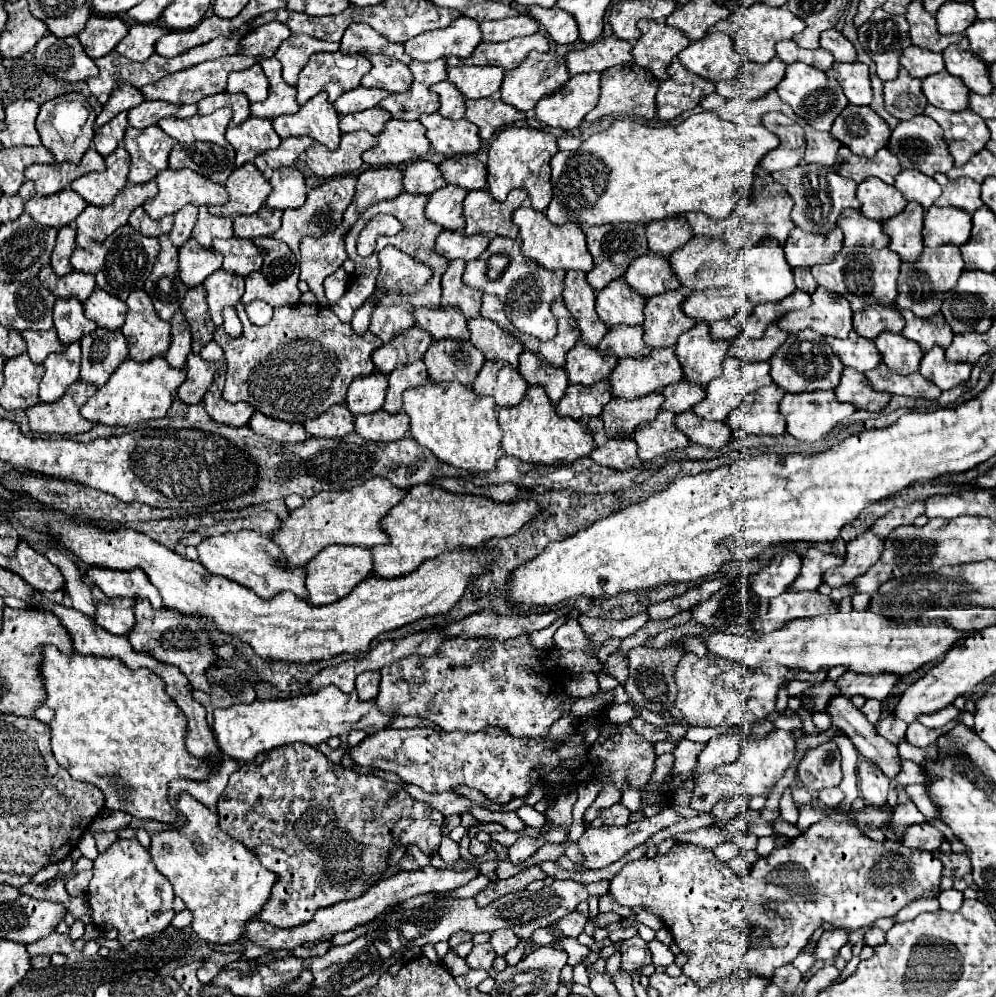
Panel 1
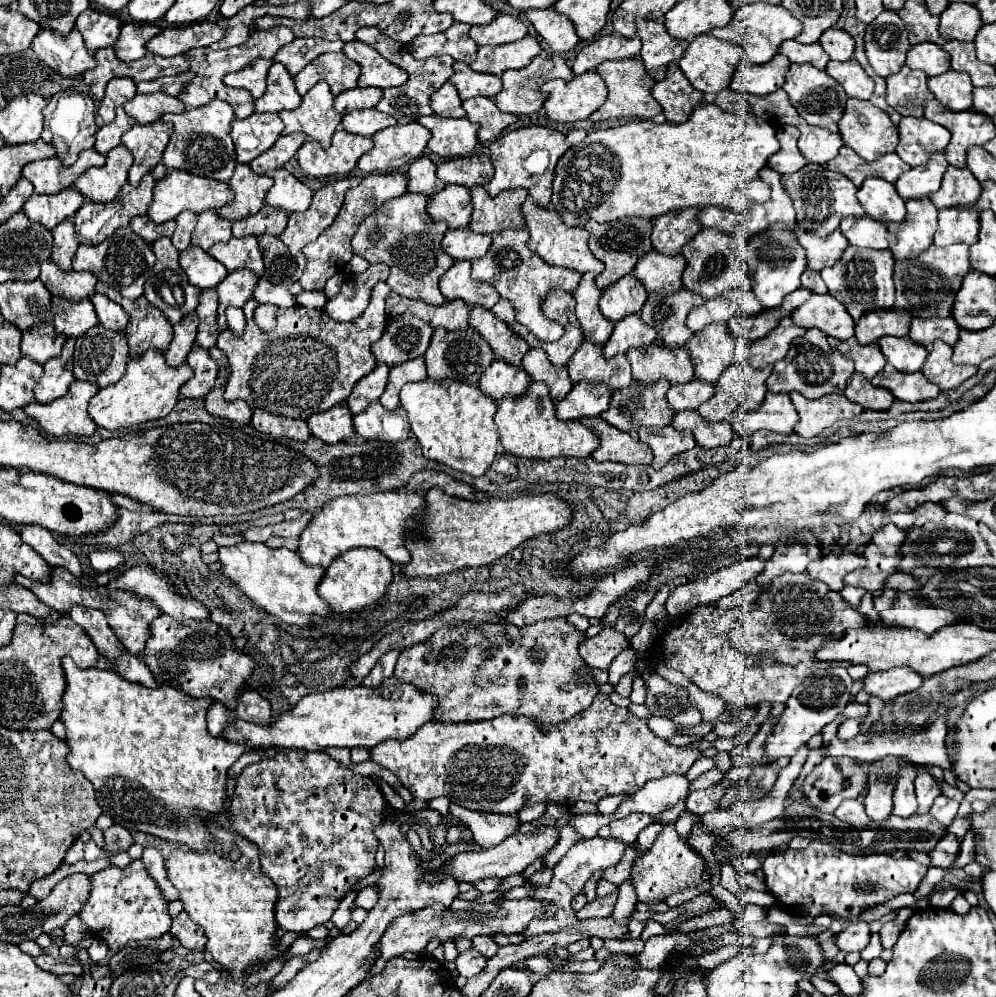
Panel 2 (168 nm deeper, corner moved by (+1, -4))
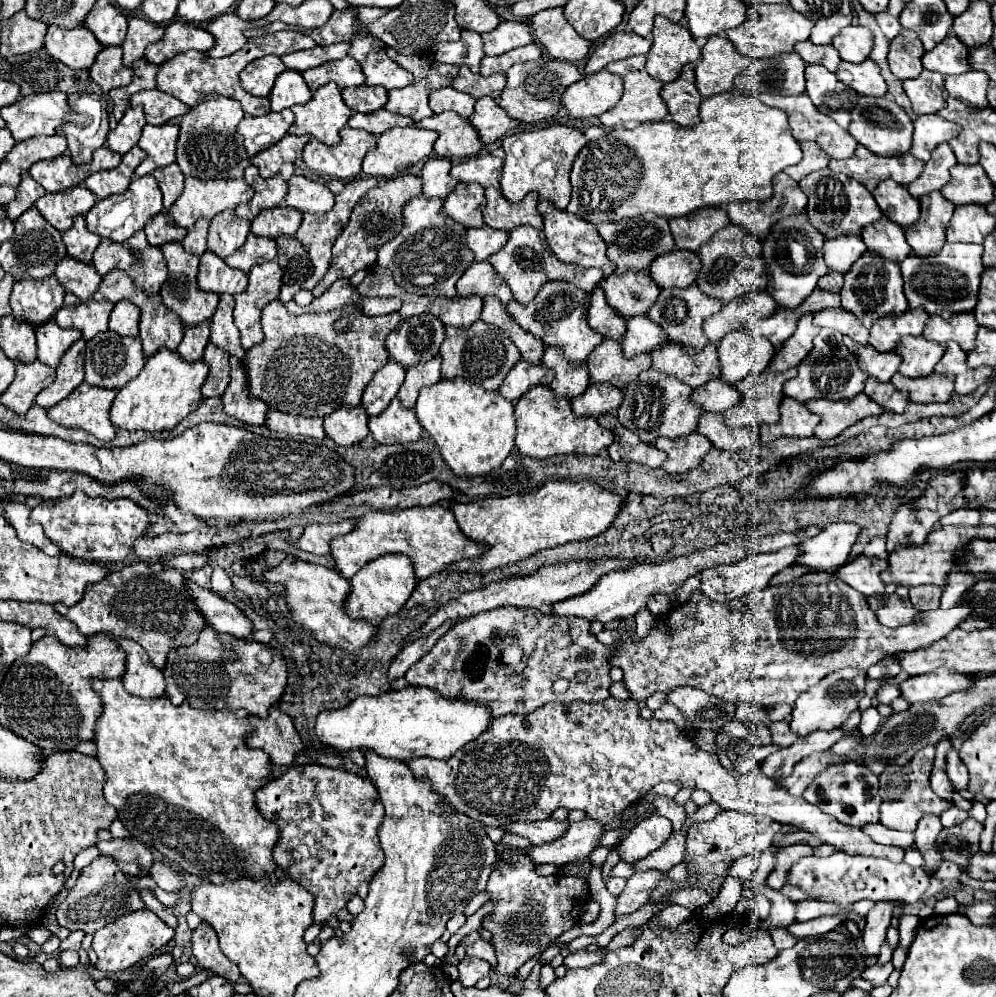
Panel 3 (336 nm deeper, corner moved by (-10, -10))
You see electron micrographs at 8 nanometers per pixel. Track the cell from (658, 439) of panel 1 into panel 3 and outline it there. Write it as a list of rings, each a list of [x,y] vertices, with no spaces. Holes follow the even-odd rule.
[[[691,433],[687,437],[679,437],[679,439],[659,437],[655,441],[655,447],[667,453],[663,469],[667,473],[677,475],[677,473],[695,469],[699,465],[699,461],[703,459],[703,455],[709,453],[711,441],[701,433]]]

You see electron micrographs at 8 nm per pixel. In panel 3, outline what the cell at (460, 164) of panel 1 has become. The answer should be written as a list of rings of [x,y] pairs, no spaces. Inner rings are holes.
[[[493,155],[471,157],[453,165],[451,169],[451,175],[457,181],[479,183],[481,187],[499,187],[501,173],[503,173],[503,159]]]

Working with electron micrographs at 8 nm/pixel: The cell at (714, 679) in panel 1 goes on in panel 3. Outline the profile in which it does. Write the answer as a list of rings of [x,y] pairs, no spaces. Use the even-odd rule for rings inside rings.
[[[813,571],[799,579],[793,579],[793,583],[771,585],[763,591],[755,591],[727,603],[711,601],[697,589],[691,593],[691,599],[687,603],[669,611],[667,617],[657,619],[647,639],[639,643],[625,643],[623,647],[619,647],[611,657],[611,665],[625,671],[623,683],[631,699],[635,701],[645,701],[655,691],[671,693],[675,691],[675,687],[697,687],[729,703],[749,701],[763,707],[773,707],[775,703],[793,705],[799,693],[807,691],[811,685],[819,683],[825,675],[833,671],[839,671],[843,667],[867,671],[871,665],[887,655],[899,651],[917,651],[943,639],[973,613],[973,609],[969,607],[971,599],[973,591],[965,591],[959,605],[951,609],[923,611],[919,613],[919,619],[915,619],[911,625],[891,629],[877,621],[875,613],[867,605],[865,595],[859,595],[859,591],[843,583],[837,575],[823,571]]]

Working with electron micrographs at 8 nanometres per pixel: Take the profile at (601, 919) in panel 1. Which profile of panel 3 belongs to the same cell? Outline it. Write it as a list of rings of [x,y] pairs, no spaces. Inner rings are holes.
[[[503,847],[503,853],[499,855],[503,863],[493,869],[485,889],[495,907],[489,915],[485,915],[481,925],[491,933],[491,945],[497,955],[497,965],[493,971],[501,975],[515,975],[525,961],[539,955],[541,937],[555,941],[559,935],[569,931],[579,921],[585,901],[589,899],[589,885],[585,877],[561,873],[541,877],[535,873],[535,863],[519,859],[519,851],[523,849]],[[511,855],[515,855],[515,863],[511,863]]]

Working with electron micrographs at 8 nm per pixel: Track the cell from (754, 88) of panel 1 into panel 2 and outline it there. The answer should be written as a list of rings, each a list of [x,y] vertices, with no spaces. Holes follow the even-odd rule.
[[[776,55],[764,65],[754,65],[744,59],[730,81],[730,89],[742,95],[770,95],[784,85],[784,75],[790,61],[784,55]]]

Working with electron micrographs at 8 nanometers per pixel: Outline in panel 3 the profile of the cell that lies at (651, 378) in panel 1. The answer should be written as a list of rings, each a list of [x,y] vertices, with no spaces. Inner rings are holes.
[[[667,343],[663,347],[655,347],[649,355],[653,359],[653,369],[675,375],[693,389],[719,377],[717,347],[711,343],[699,351],[695,347]]]

